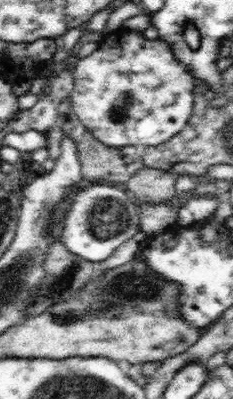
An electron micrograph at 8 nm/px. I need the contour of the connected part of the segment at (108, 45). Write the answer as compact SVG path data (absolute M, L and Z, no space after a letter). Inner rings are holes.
M116 29L92 55L79 59L73 71L74 89L71 105L86 128L100 142L112 146L155 146L180 133L189 122L194 105L194 87L198 79L185 63L171 51L166 39L146 39L142 33Z

